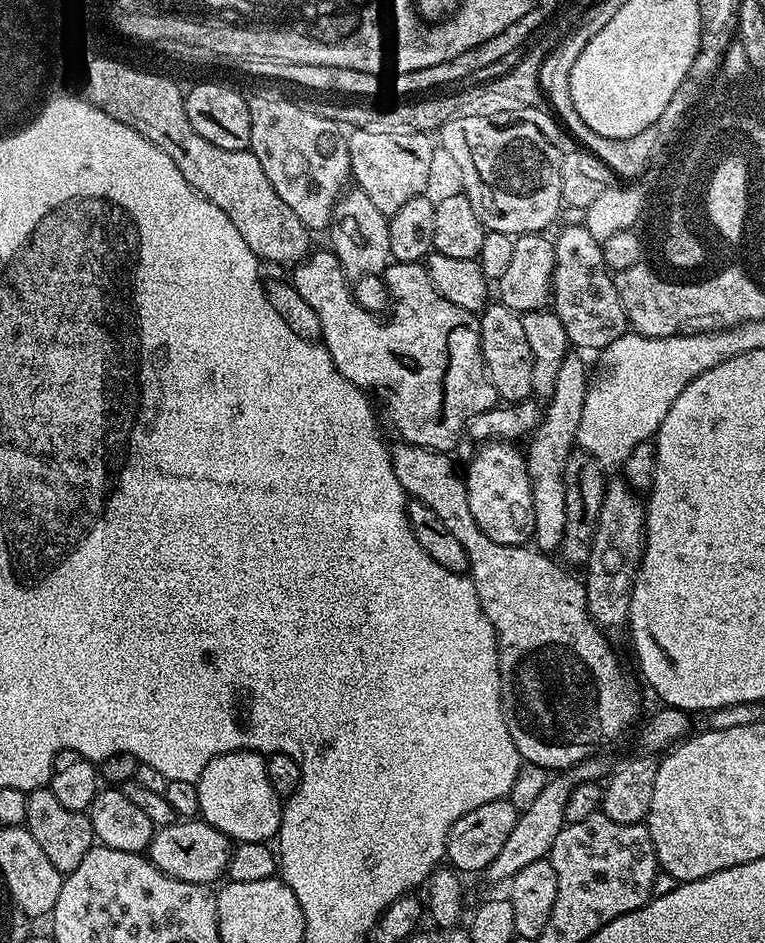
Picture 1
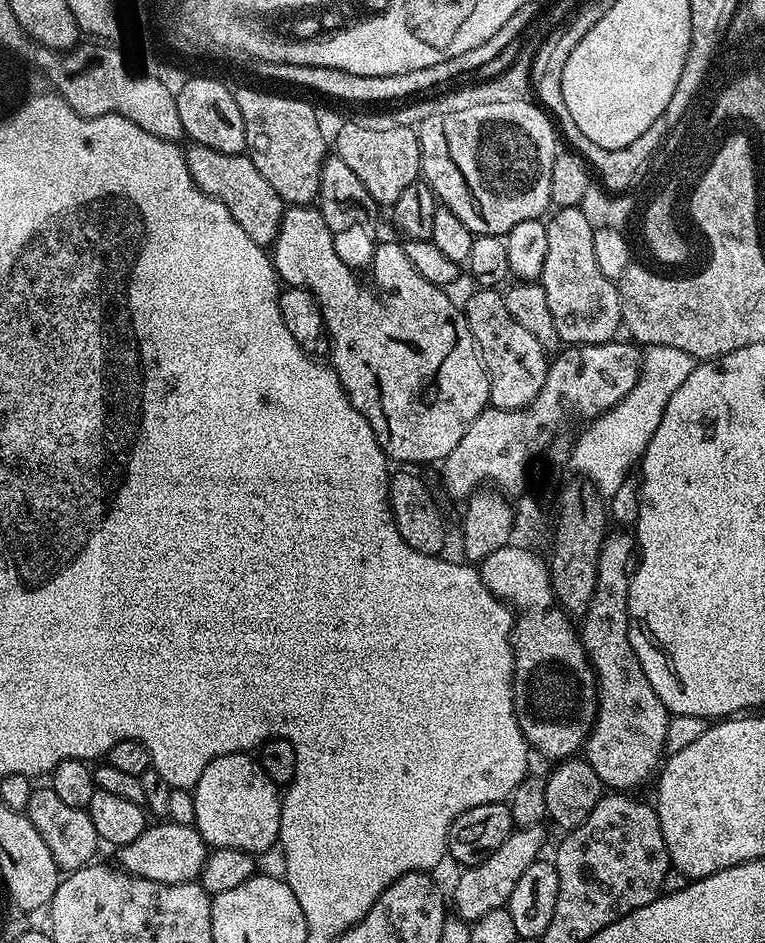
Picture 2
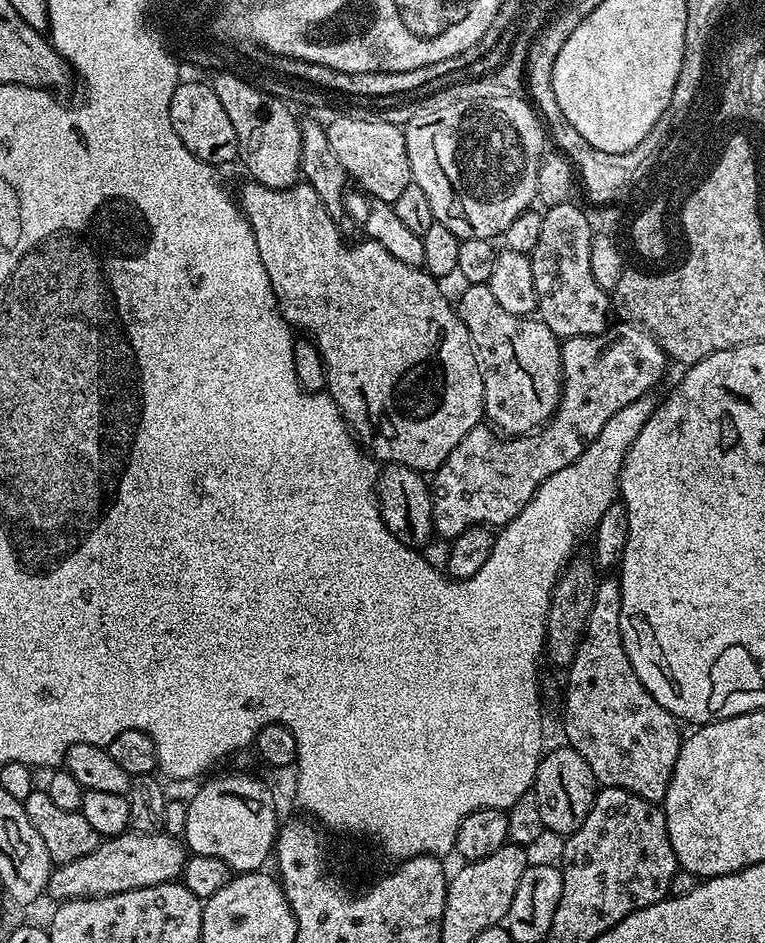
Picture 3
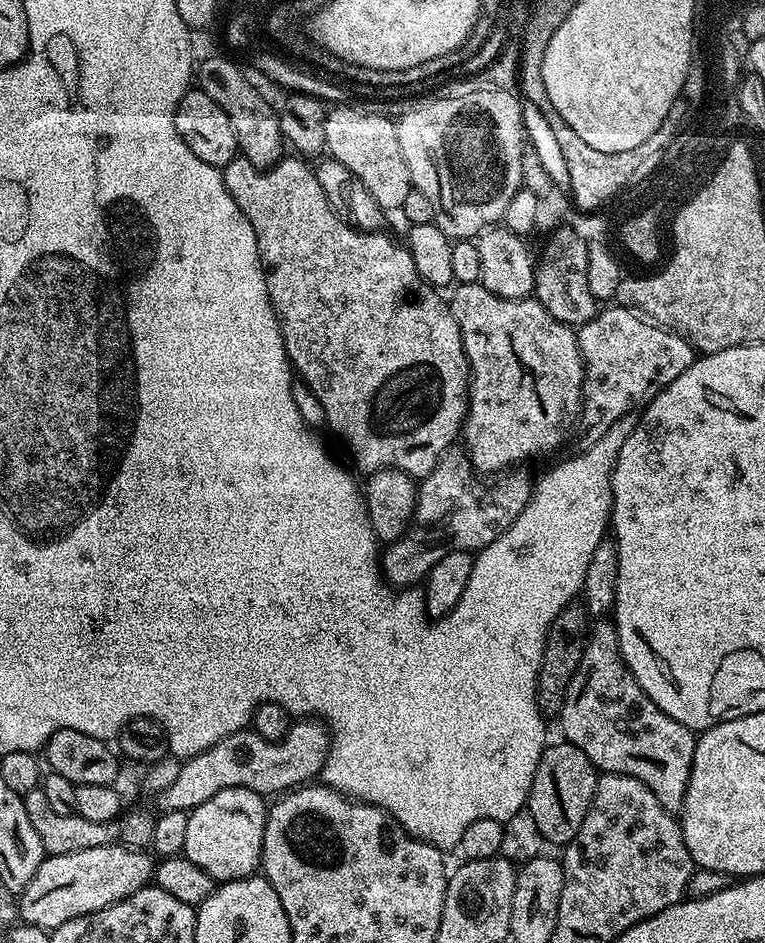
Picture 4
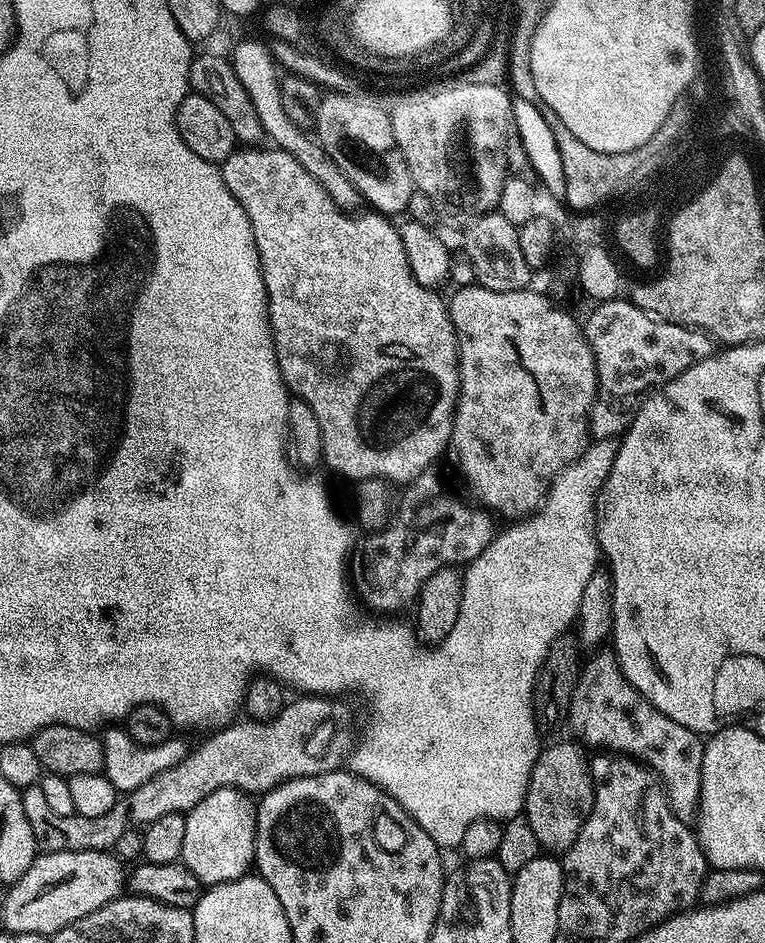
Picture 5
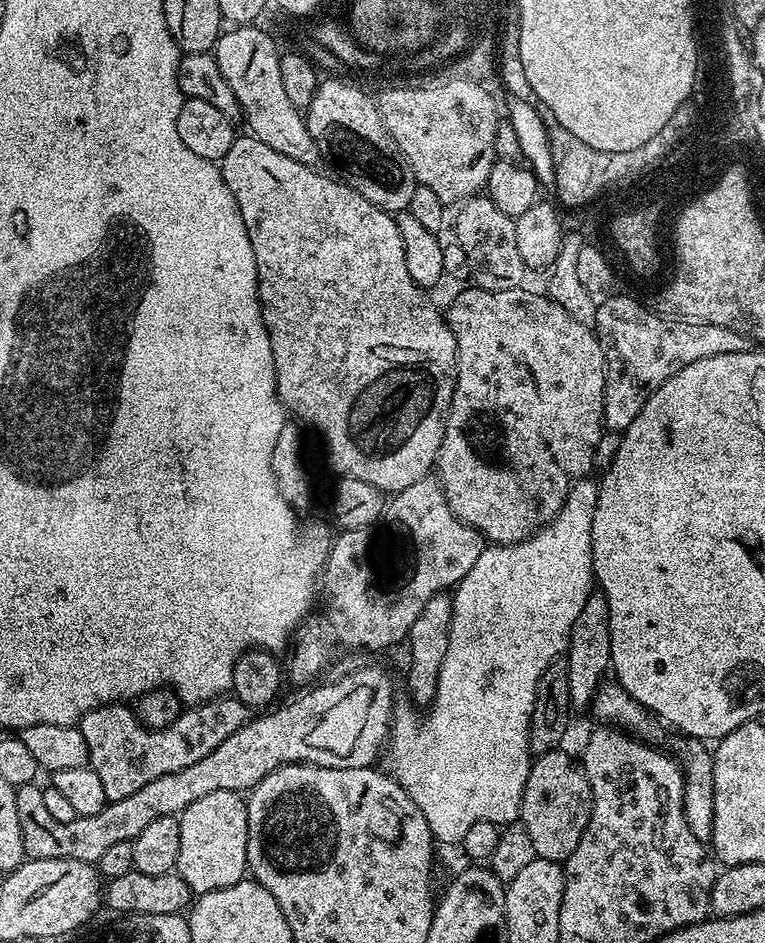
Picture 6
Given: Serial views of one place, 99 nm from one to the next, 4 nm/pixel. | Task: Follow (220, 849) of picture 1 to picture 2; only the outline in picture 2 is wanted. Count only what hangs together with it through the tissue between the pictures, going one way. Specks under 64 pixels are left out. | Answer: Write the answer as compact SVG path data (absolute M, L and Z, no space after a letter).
M156 822L156 825L145 827L134 842L119 845L119 867L125 872L146 878L150 882L163 884L190 884L199 877L206 862L210 848L204 843L202 834L191 824L173 824Z

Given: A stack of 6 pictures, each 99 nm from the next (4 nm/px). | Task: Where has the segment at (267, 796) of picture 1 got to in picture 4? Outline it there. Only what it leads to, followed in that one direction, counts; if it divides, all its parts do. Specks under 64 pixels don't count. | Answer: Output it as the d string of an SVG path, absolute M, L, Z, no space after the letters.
M218 790L214 798L206 798L202 806L188 813L183 855L194 862L194 866L202 866L213 881L247 880L261 867L268 809L265 797L254 790Z

